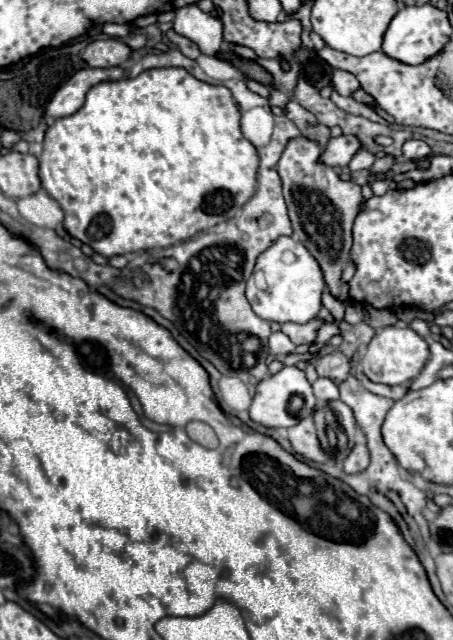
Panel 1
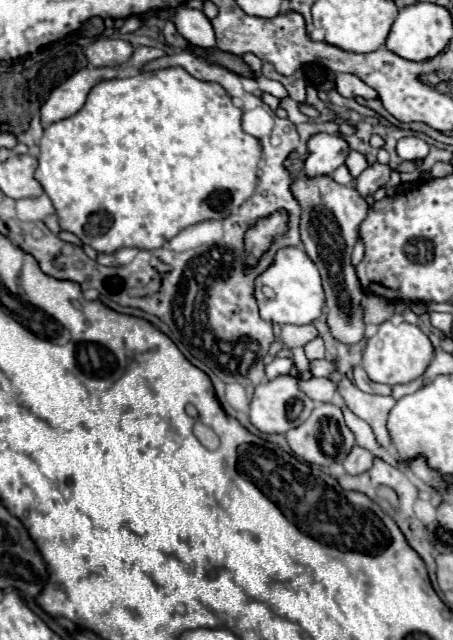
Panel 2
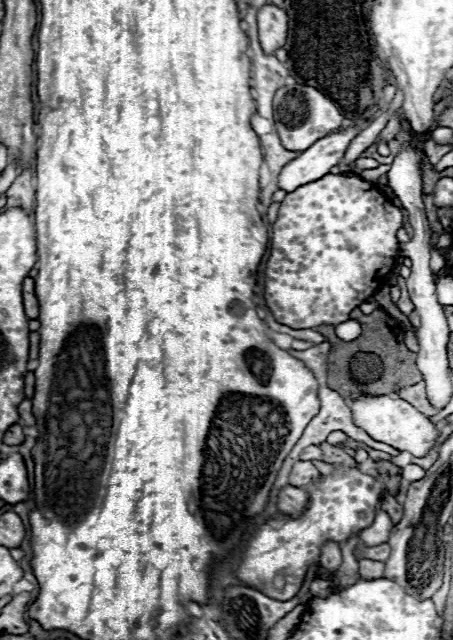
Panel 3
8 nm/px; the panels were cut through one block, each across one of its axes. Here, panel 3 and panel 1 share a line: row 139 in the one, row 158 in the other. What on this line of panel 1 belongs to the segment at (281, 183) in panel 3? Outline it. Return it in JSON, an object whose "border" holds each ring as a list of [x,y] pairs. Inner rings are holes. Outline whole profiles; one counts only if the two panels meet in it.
{"border":[[[342,134],[338,138],[330,138],[320,160],[324,160],[324,164],[328,164],[332,168],[340,168],[340,166],[348,164],[360,148],[362,148],[362,142],[356,136]]]}

